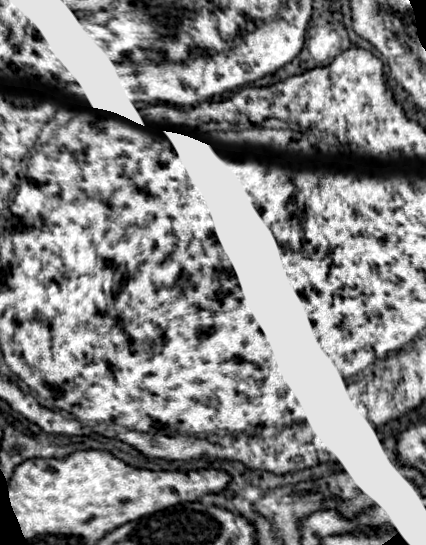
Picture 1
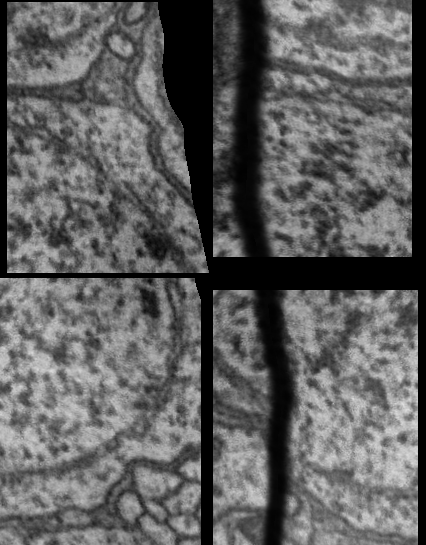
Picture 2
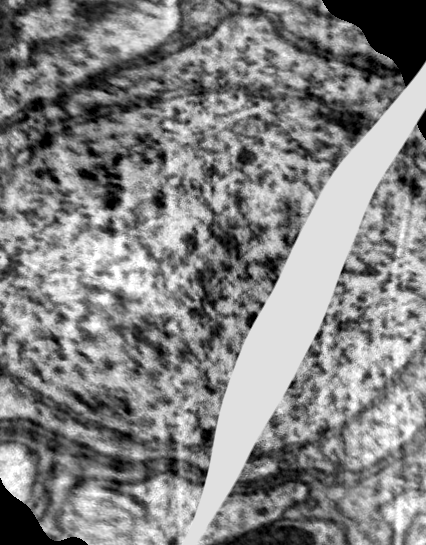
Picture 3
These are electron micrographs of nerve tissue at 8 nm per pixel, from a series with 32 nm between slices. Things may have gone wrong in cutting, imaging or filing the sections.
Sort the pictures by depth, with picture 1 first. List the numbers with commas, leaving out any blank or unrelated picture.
1, 3, 2

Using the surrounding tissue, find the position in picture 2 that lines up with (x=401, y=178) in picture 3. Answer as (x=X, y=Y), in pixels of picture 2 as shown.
(x=144, y=290)

